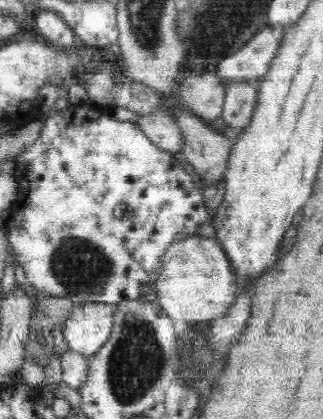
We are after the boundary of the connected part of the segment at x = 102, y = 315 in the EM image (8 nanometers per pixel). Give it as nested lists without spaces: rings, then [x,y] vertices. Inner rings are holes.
[[[85,301],[84,304],[74,305],[71,310],[72,316],[66,320],[65,328],[62,330],[62,335],[64,335],[69,349],[87,357],[96,354],[104,346],[104,342],[108,340],[112,332],[115,312],[116,304]]]

